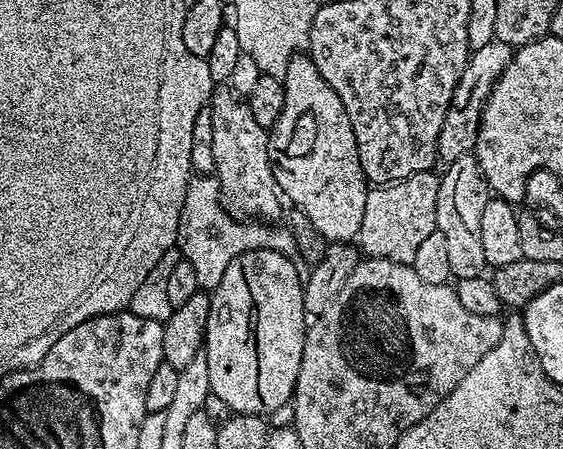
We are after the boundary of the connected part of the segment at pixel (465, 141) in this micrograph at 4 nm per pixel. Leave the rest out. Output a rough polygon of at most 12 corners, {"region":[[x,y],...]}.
{"region":[[472,50],[437,137],[444,164],[474,152],[483,106],[513,54]]}

